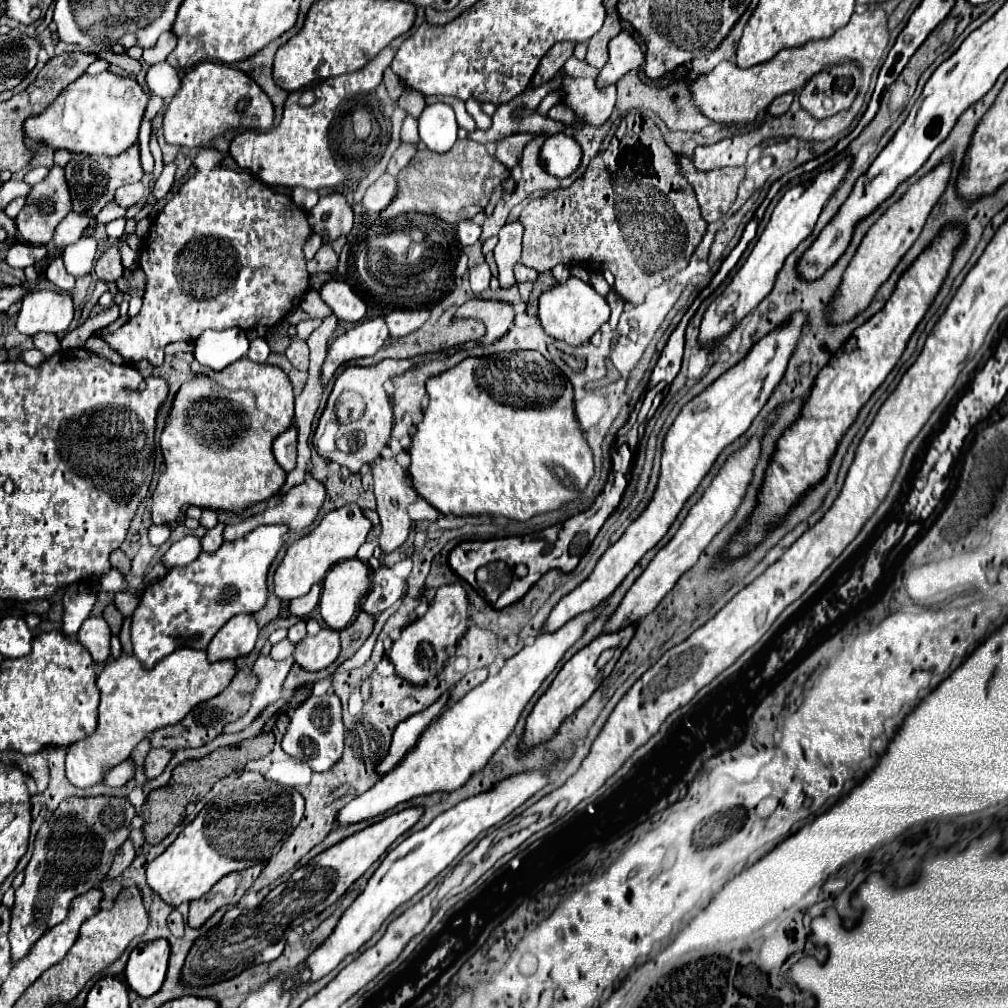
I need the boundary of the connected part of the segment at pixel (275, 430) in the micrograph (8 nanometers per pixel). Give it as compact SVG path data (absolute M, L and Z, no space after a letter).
M249 357L237 359L219 373L195 361L191 367L197 377L181 385L161 435L165 471L151 497L151 517L155 525L173 523L183 505L241 511L253 503L269 499L285 483L285 473L279 469L279 463L271 453L271 441L293 421L293 387L285 371L275 365L255 363Z

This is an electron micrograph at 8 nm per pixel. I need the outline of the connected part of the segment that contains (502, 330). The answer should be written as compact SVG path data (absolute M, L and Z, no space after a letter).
M471 299L459 307L459 317L475 317L485 323L485 335L481 343L489 345L501 339L513 323L513 307L509 303L493 299Z

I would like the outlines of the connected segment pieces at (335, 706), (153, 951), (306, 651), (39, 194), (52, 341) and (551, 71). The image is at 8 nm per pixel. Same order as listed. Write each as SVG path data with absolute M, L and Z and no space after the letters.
M329 691L321 697L311 695L293 711L281 747L287 755L307 763L313 771L327 771L331 769L331 765L335 765L335 761L339 761L343 753L343 735L345 729L341 721L341 701L339 697L335 697L333 691Z
M167 939L139 943L133 949L125 967L125 981L133 991L137 991L137 995L149 997L151 993L157 993L161 989L169 953L171 947Z
M323 627L315 637L307 635L297 643L293 651L293 659L305 671L321 671L337 659L339 649L341 649L339 633Z
M53 167L49 171L49 175L37 183L29 197L27 197L27 203L23 207L23 211L17 215L17 229L19 233L23 235L23 239L27 243L33 243L33 245L47 245L51 239L53 239L53 231L55 227L61 223L61 219L71 211L71 195L69 195L69 189L67 189L67 181L65 181L65 173L61 167Z
M38 333L33 336L33 343L35 348L39 349L47 359L61 349L60 340L56 335L50 333Z
M563 41L559 45L553 45L549 51L547 51L547 57L543 57L543 61L539 63L539 69L531 81L533 87L539 87L547 81L551 81L563 67L563 63L573 55L573 49L575 49L575 41Z

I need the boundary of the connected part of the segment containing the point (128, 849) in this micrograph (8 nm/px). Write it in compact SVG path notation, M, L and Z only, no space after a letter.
M127 839L127 841L119 847L119 853L115 855L115 861L113 861L113 865L111 865L111 873L109 873L107 877L109 877L109 879L119 877L119 875L133 863L133 859L135 859L135 849L133 849L131 839Z

